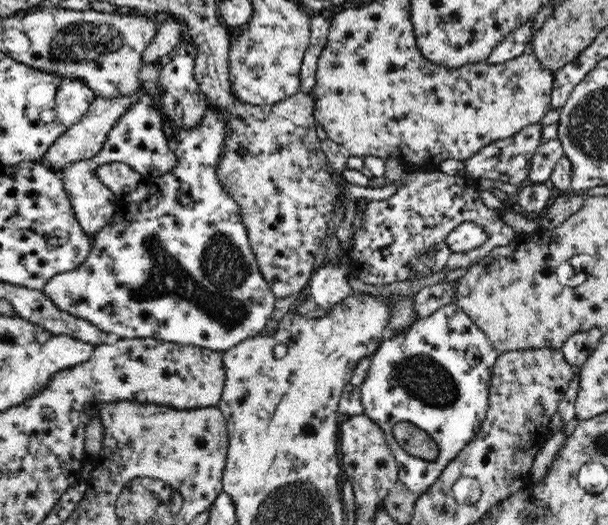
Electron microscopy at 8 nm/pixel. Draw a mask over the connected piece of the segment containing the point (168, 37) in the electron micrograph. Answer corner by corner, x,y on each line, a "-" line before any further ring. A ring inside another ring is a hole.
173,17
167,18
166,22
158,27
157,35
143,53
143,65
157,63
158,60
174,51
185,39
185,27
183,23

